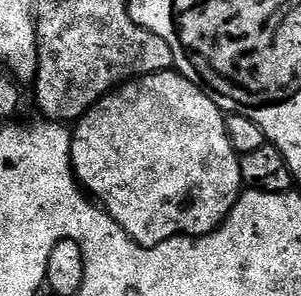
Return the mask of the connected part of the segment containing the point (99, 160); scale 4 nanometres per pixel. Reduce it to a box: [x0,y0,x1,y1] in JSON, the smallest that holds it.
[72,69,244,246]

